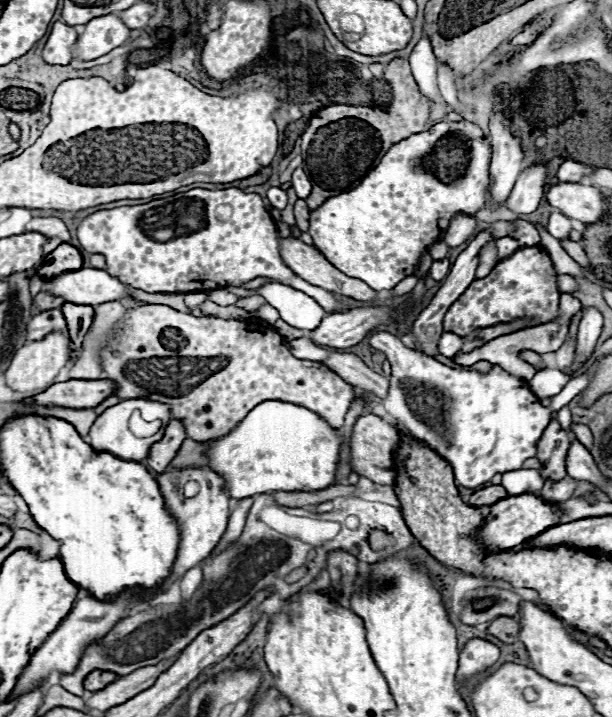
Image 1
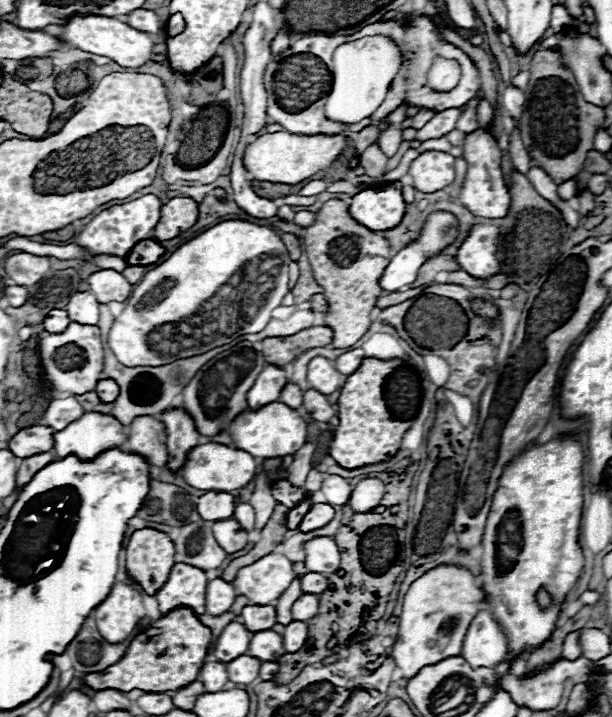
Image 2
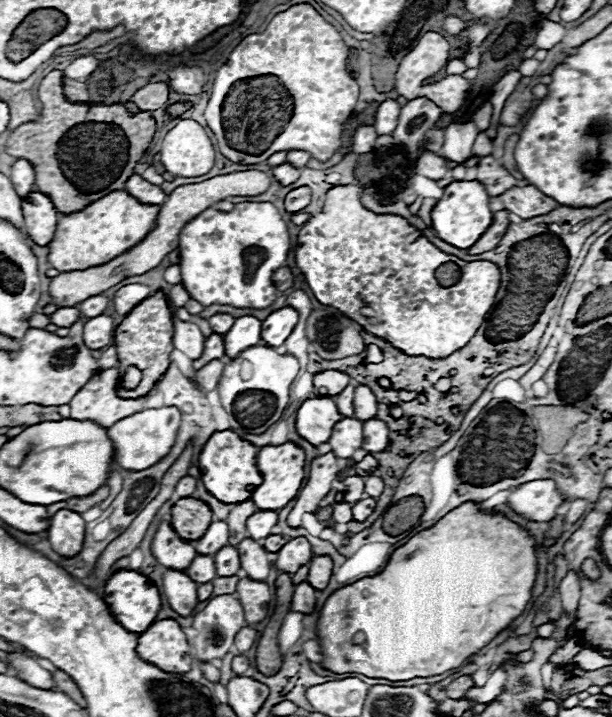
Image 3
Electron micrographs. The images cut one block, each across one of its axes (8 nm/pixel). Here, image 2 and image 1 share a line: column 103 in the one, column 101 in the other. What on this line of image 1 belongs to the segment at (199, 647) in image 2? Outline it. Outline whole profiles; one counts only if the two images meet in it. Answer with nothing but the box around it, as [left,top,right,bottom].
[84,670,118,692]

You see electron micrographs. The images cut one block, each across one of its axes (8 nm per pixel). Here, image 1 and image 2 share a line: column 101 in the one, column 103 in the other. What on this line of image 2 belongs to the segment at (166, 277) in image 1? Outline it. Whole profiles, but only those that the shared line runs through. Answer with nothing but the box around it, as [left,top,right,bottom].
[76,194,162,258]

